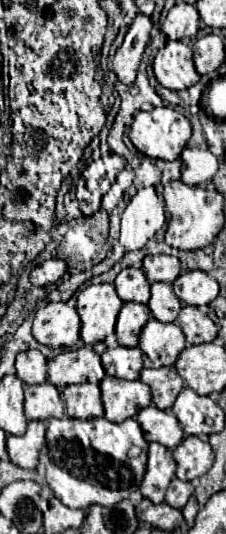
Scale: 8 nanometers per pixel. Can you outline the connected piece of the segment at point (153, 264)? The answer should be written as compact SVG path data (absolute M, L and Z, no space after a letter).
M147 255L143 259L143 271L149 281L173 283L181 271L181 263L173 255Z

